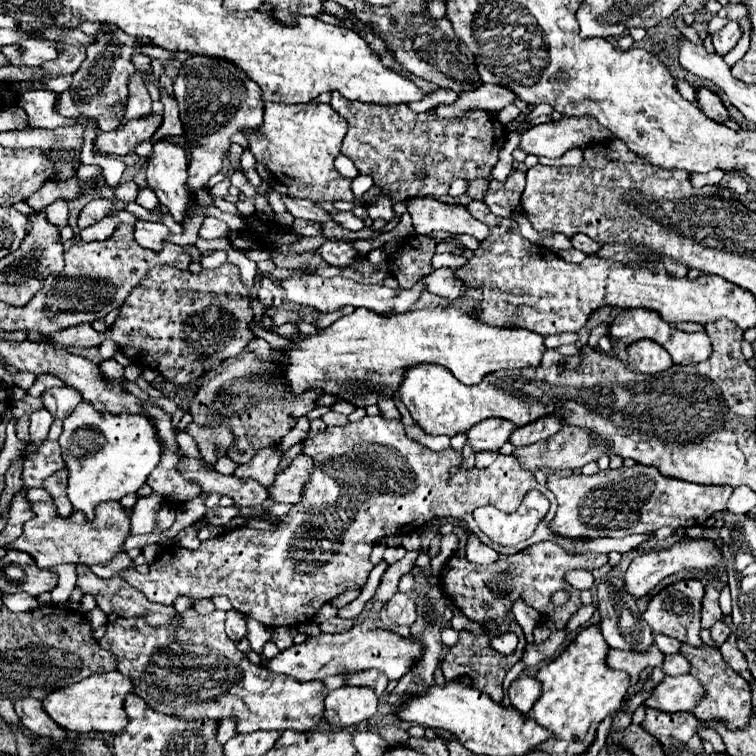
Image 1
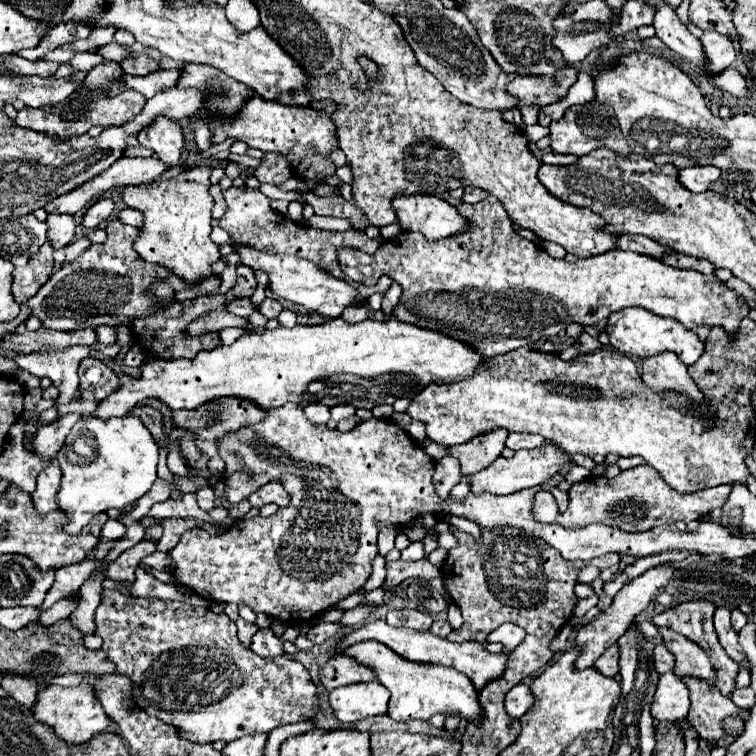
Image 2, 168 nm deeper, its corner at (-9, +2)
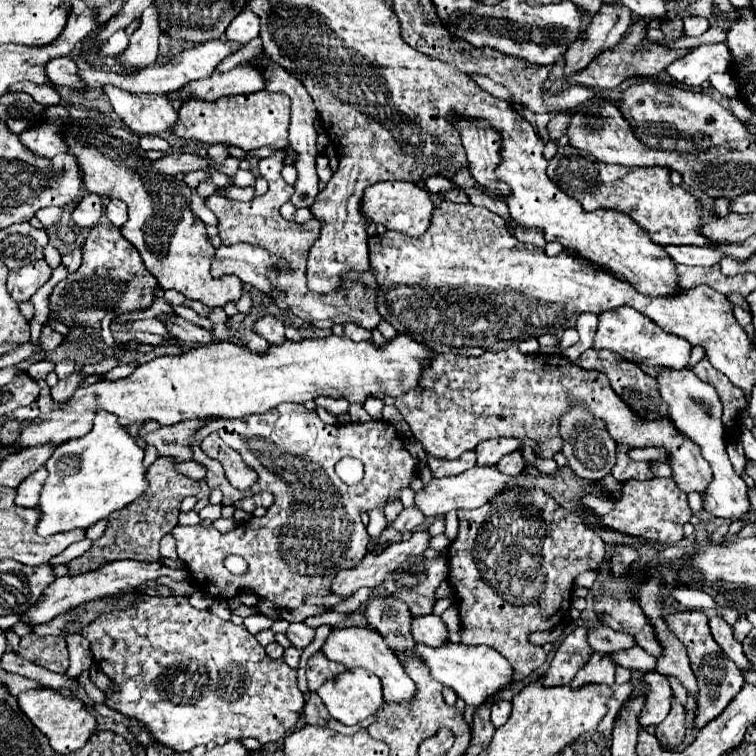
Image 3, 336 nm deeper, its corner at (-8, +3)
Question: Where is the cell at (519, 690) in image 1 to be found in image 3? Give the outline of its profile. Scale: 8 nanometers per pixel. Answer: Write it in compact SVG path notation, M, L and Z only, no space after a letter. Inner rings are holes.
M499 699L491 709L491 721L495 727L501 727L503 723L507 723L509 715L511 715L511 701Z

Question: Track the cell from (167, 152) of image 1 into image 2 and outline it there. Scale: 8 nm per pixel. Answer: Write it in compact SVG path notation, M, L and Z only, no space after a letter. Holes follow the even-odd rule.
M158 118L152 122L152 126L144 128L142 134L138 134L138 142L146 148L152 148L158 158L172 168L178 166L180 152L184 150L182 128L178 122L172 122L168 118Z

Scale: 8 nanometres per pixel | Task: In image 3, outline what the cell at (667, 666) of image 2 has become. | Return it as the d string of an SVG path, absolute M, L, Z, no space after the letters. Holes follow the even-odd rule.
M635 645L623 653L611 653L611 657L615 657L615 661L619 661L621 667L629 667L629 669L633 667L633 669L639 669L643 673L649 673L657 667L657 657L649 655L639 645Z

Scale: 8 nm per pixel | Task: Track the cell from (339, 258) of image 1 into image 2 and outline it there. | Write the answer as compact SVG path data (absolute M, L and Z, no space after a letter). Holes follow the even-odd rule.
M488 196L478 204L460 202L456 208L472 226L464 234L426 240L420 232L400 232L396 238L384 240L372 258L356 250L342 250L340 256L362 256L362 268L356 272L386 274L402 286L400 302L392 314L396 320L468 342L476 352L482 350L486 358L512 352L540 338L552 338L560 330L566 330L566 326L572 322L582 326L598 324L626 306L640 306L658 316L674 318L686 330L694 330L698 326L720 326L728 334L736 334L740 320L750 312L750 306L734 290L726 288L716 276L704 276L694 270L676 270L666 266L662 260L636 252L610 250L606 254L580 258L576 262L554 260L544 248L530 240L522 240L512 230L510 218L498 198Z

